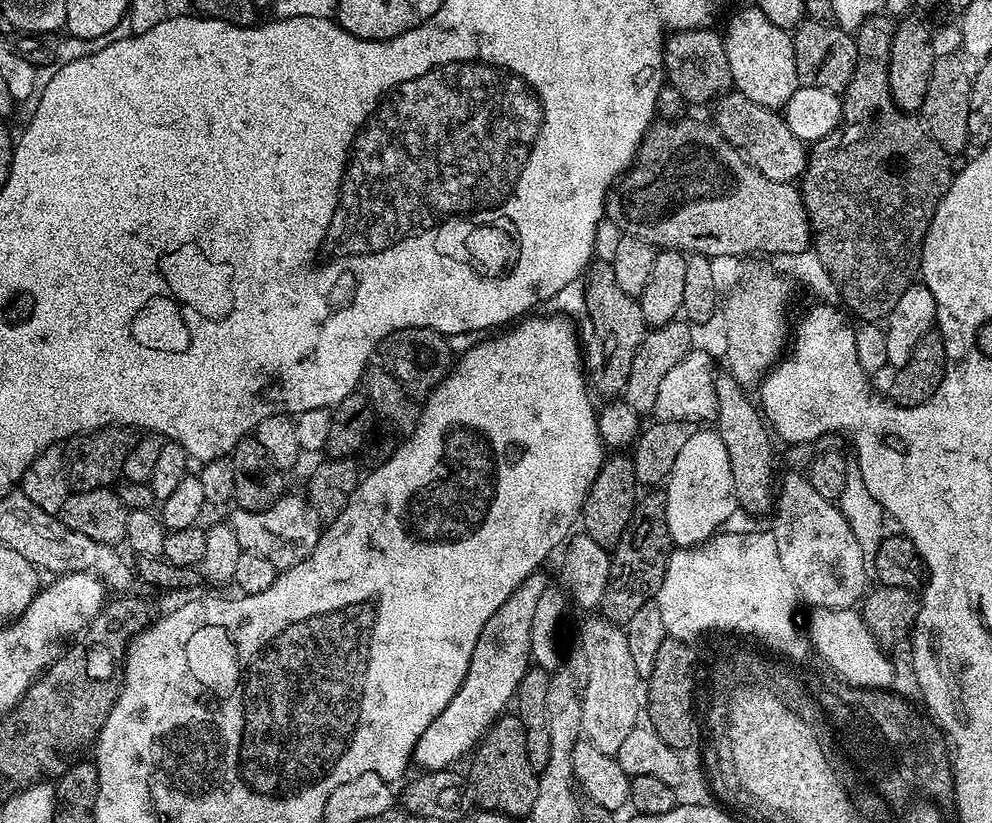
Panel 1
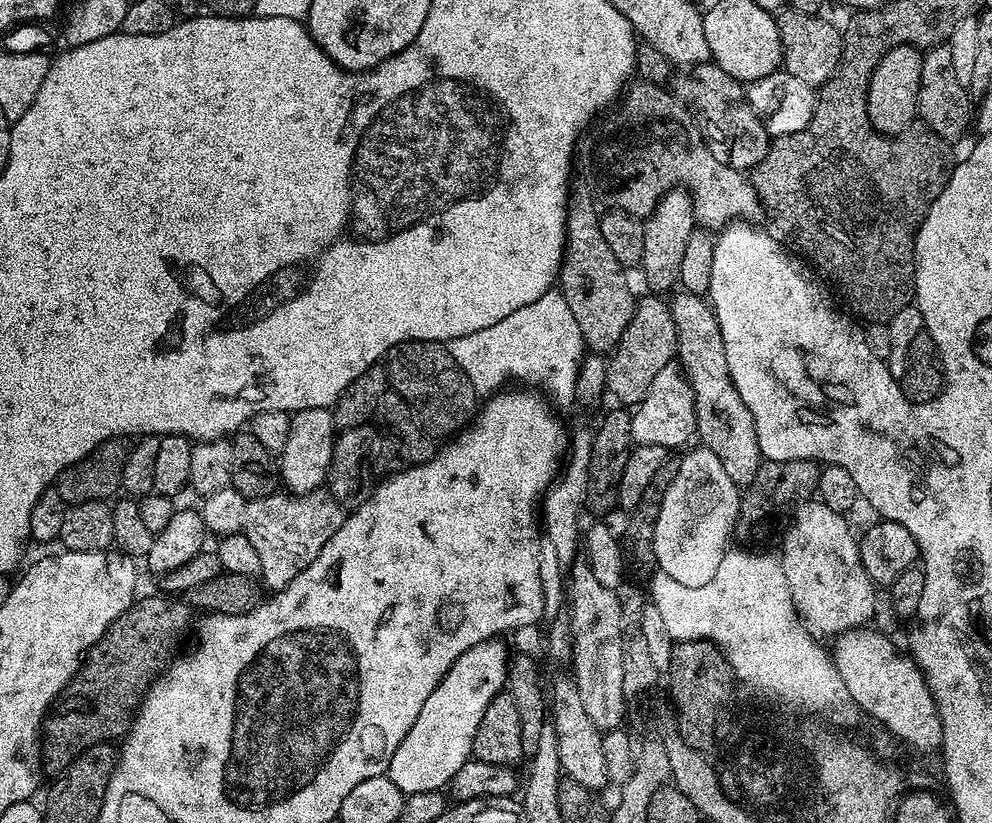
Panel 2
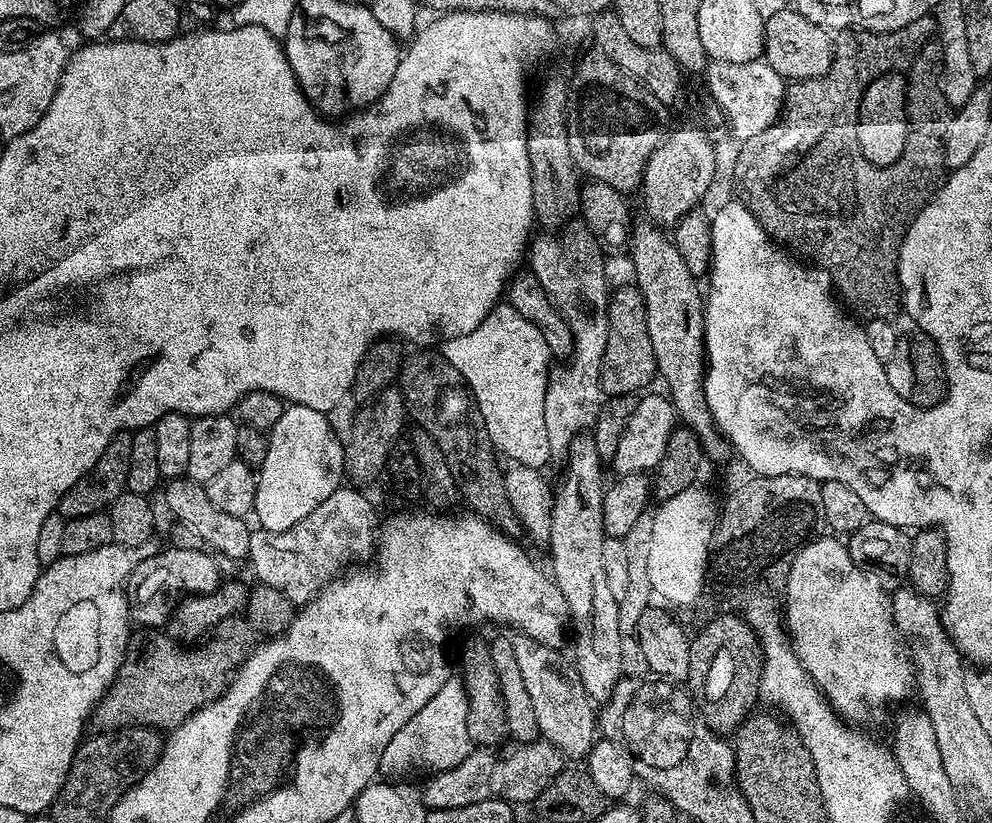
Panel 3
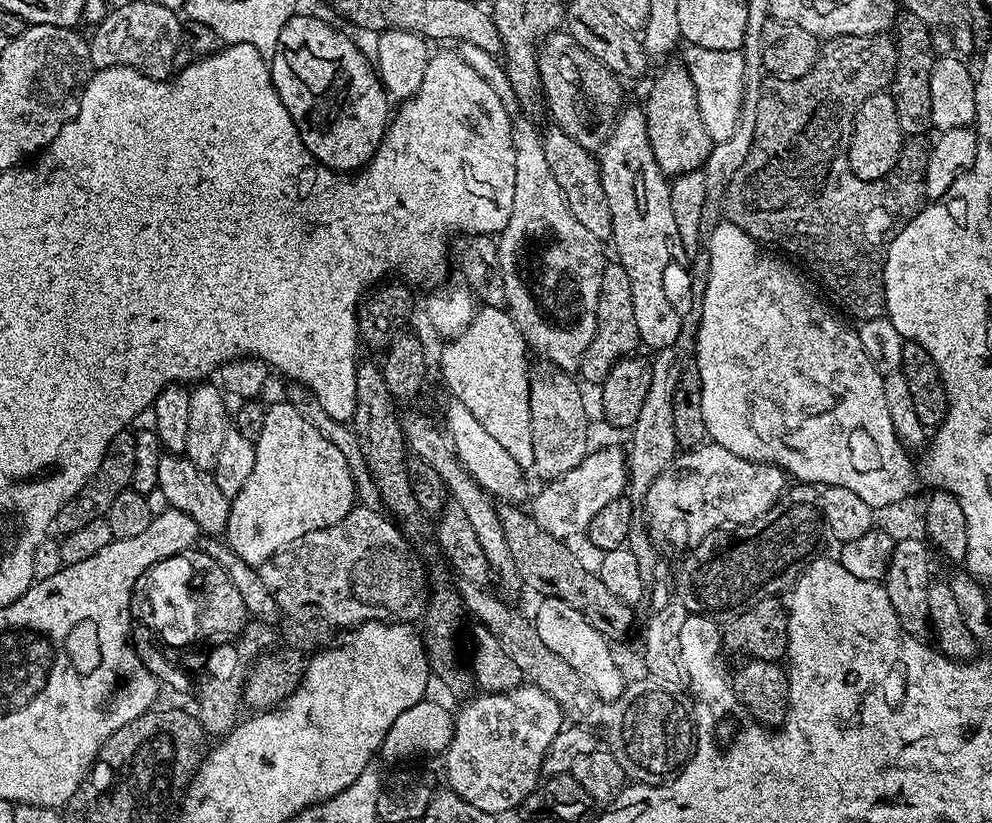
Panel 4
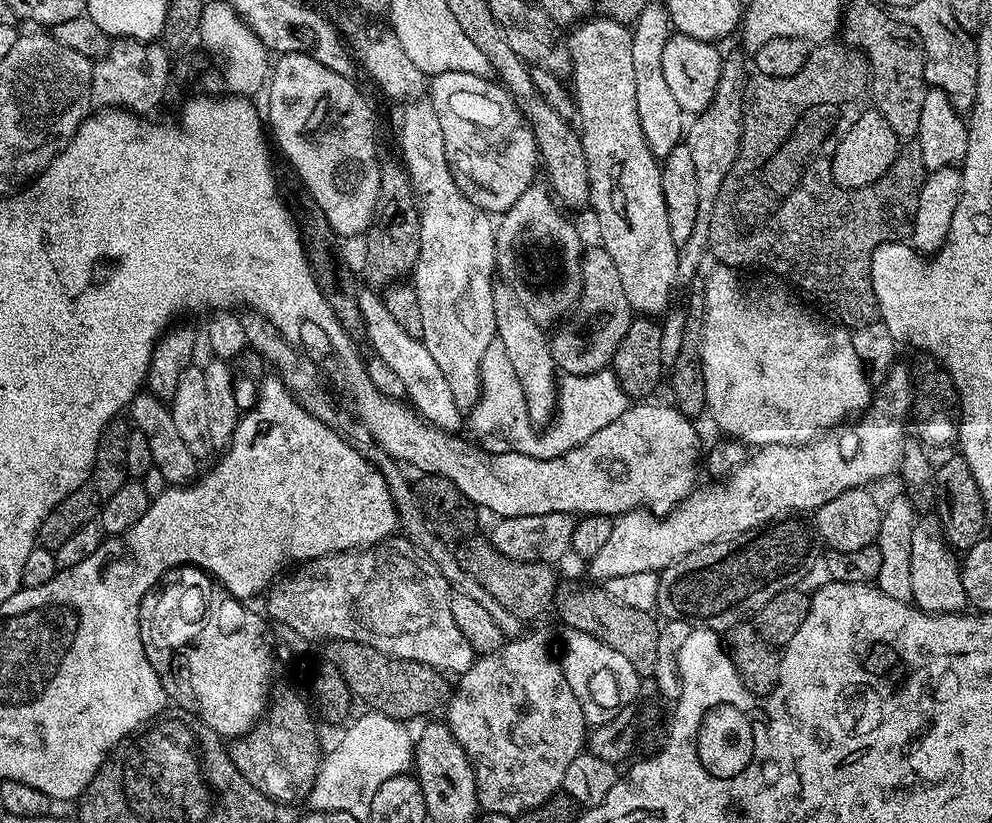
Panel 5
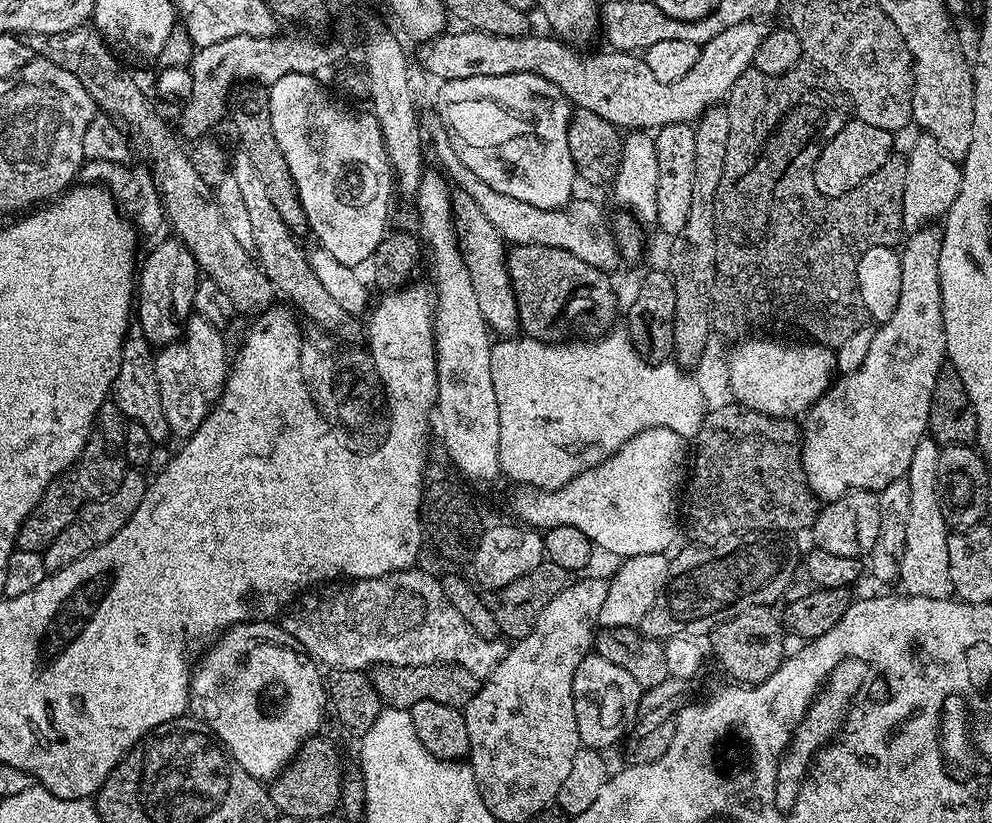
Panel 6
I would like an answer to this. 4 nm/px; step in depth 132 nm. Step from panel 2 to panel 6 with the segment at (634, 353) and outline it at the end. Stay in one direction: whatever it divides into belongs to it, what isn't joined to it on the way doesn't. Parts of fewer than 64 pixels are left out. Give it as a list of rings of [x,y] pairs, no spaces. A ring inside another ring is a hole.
[[[537,244],[509,247],[506,259],[514,298],[518,302],[520,332],[527,339],[551,341],[553,337],[564,338],[569,334],[600,334],[613,327],[612,319],[616,316],[616,288],[608,277],[611,275],[605,269],[590,266],[590,262],[582,262],[582,258],[574,258],[574,254],[566,250],[543,248]]]

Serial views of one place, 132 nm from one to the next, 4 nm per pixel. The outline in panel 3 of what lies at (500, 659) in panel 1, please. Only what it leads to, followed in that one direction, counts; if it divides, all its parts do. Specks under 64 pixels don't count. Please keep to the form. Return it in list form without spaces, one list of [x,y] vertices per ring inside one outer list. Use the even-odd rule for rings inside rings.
[[[449,678],[442,690],[438,690],[438,694],[434,694],[434,698],[430,698],[430,702],[426,702],[426,706],[422,706],[422,710],[418,710],[418,714],[414,714],[414,718],[410,718],[398,734],[394,734],[394,738],[390,738],[386,750],[382,750],[380,772],[392,778],[390,776],[400,776],[411,768],[421,768],[424,774],[435,774],[458,766],[458,762],[462,762],[470,751],[467,713],[468,695],[463,679]]]

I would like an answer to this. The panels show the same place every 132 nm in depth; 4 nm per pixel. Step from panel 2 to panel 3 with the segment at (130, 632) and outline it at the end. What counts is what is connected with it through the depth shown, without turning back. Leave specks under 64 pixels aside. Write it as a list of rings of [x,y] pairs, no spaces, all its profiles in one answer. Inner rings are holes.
[[[243,615],[230,616],[218,622],[216,627],[211,629],[207,639],[200,644],[205,643],[201,648],[183,648],[183,643],[177,642],[167,634],[156,636],[141,650],[140,657],[133,664],[121,664],[115,682],[105,692],[104,699],[96,703],[90,717],[91,723],[96,723],[95,727],[102,732],[117,732],[120,728],[174,729],[186,718],[193,716],[199,708],[224,694],[236,669],[243,664],[245,656],[252,651],[257,640],[257,633]]]

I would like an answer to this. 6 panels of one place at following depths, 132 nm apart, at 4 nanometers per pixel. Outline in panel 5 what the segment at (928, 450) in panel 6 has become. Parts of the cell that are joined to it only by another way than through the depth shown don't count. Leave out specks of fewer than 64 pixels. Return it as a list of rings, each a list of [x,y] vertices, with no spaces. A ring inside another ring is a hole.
[[[917,519],[910,549],[911,603],[934,616],[955,616],[969,607],[966,586],[962,586],[957,555],[942,535],[941,527],[932,520]]]

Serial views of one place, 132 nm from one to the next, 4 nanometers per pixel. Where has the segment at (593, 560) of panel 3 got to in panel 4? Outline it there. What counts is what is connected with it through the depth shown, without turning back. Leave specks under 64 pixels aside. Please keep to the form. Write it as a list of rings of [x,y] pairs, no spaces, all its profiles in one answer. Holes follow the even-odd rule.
[[[540,362],[529,371],[529,406],[530,406],[530,438],[532,439],[533,469],[537,468],[544,478],[555,478],[564,472],[574,470],[588,457],[588,408],[584,405],[584,396],[580,388],[571,380],[569,373],[557,370],[553,364]]]

